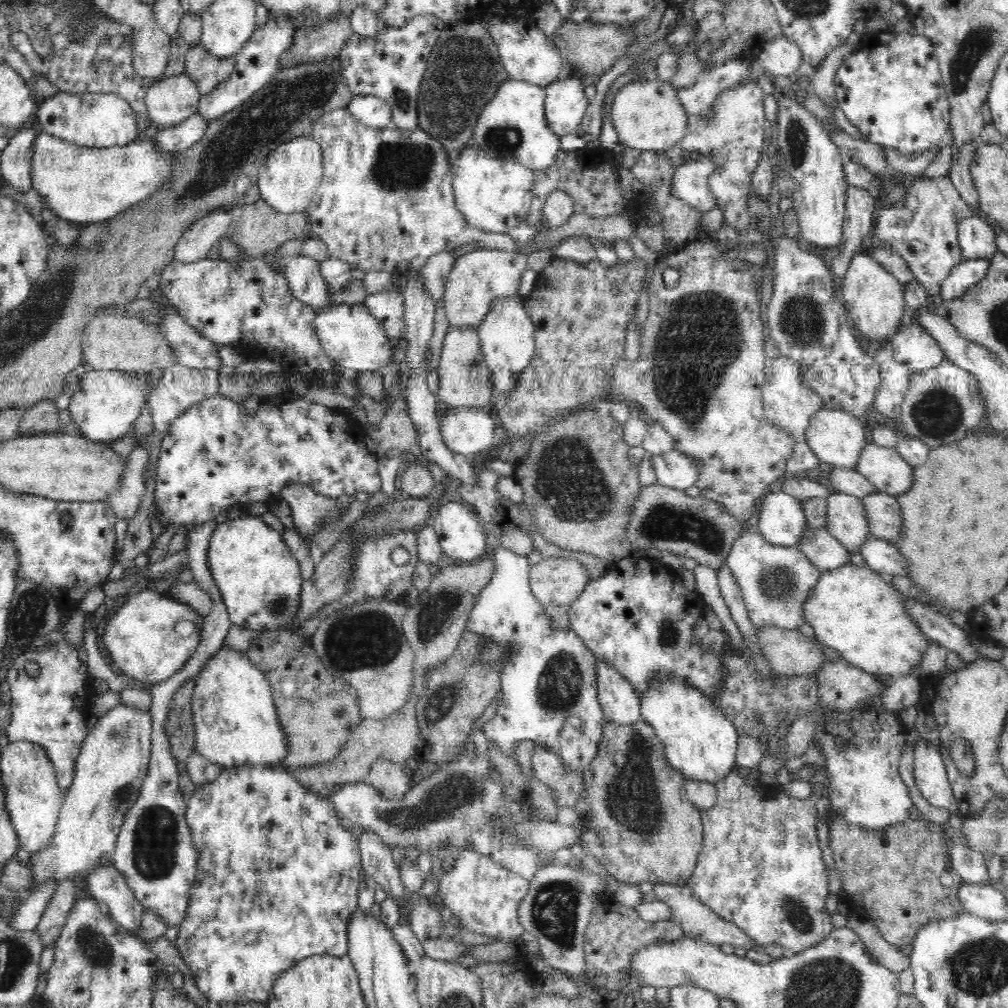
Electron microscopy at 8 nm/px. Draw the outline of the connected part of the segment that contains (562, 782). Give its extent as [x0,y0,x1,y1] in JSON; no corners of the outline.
[531,747,583,806]

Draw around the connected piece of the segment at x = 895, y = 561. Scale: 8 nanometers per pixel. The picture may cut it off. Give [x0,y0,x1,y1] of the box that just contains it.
[859,537,908,579]

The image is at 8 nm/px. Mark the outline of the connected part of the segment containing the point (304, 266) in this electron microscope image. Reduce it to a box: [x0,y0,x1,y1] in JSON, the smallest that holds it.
[282,255,334,313]

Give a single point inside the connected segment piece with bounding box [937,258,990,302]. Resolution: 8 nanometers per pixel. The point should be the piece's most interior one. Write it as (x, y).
(967, 273)

